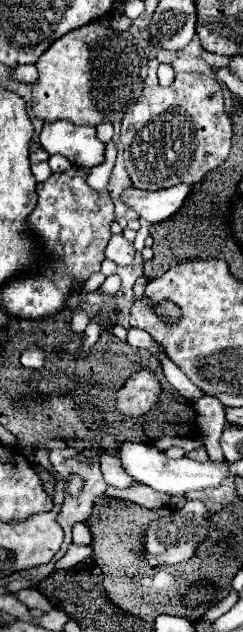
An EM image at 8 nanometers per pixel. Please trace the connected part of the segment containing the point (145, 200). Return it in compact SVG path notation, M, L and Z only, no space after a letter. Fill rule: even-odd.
M178 184L178 186L156 190L156 192L142 192L142 190L128 188L122 200L128 206L132 206L140 214L140 218L144 218L150 224L156 224L170 218L176 210L180 210L190 190L192 186L188 184Z

